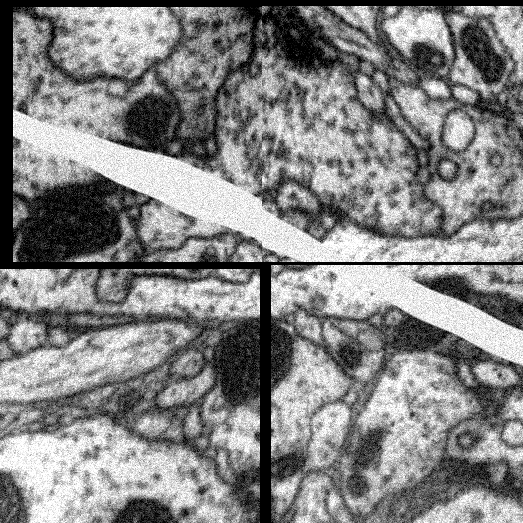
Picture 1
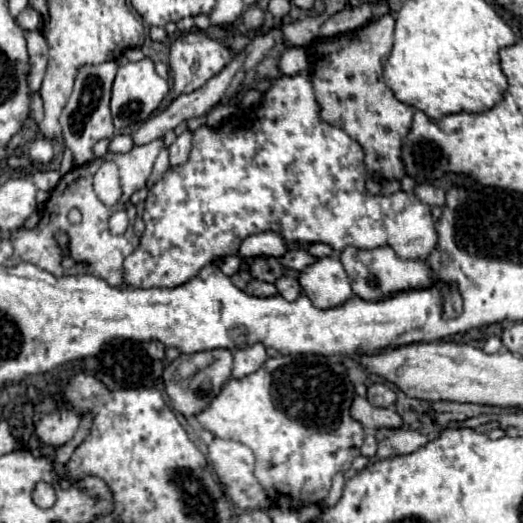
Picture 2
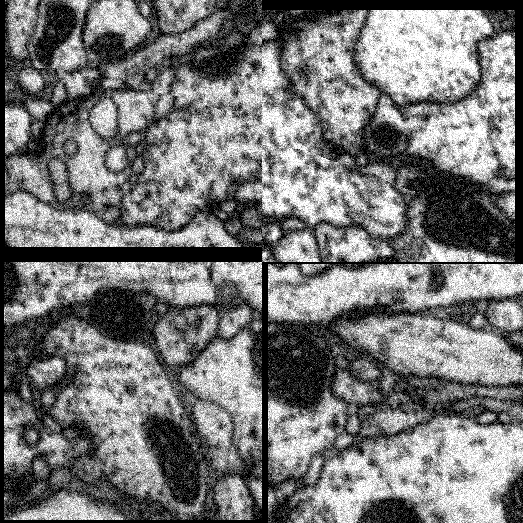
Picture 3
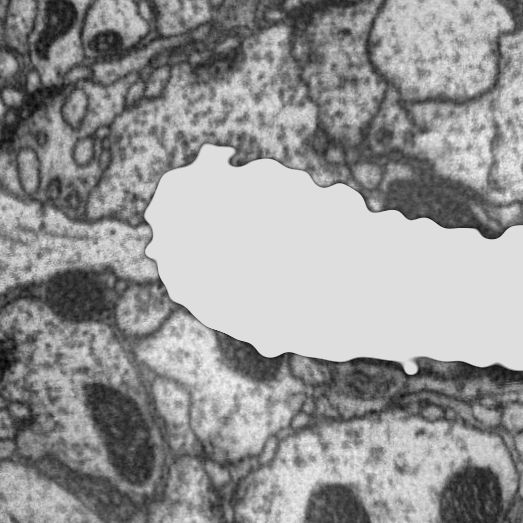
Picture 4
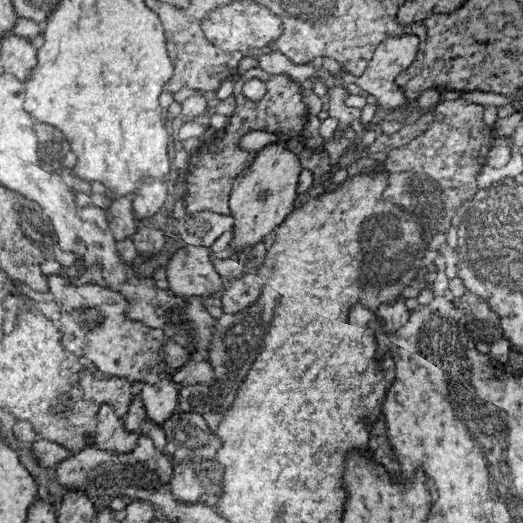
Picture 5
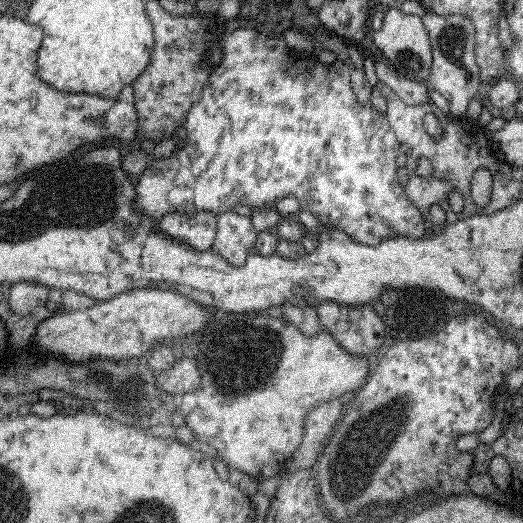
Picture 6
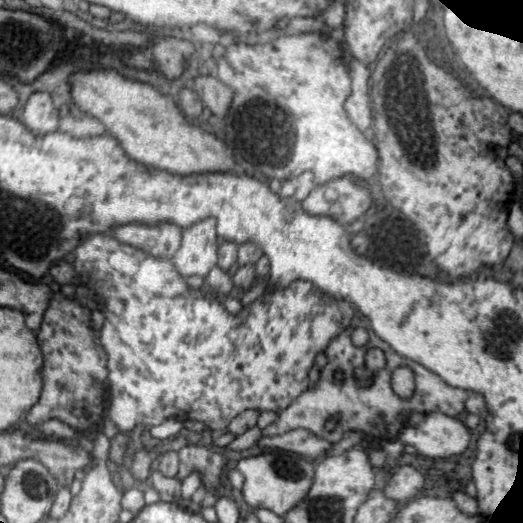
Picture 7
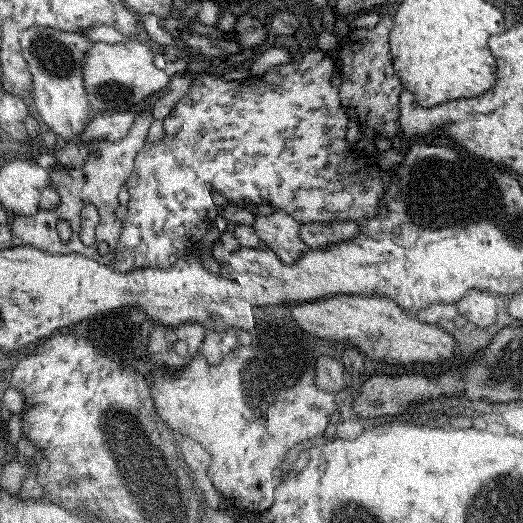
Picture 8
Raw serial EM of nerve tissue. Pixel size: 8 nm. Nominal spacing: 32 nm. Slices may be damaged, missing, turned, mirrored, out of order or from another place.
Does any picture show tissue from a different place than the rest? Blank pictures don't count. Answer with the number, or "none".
5

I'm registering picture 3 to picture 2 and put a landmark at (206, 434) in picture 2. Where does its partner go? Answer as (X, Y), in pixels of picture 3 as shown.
(191, 394)

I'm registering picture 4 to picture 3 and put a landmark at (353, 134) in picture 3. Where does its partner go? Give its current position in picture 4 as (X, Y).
(347, 131)

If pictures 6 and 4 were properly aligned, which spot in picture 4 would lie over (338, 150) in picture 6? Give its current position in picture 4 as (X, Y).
(168, 137)

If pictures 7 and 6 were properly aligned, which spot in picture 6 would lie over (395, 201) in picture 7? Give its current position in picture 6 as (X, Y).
(401, 346)

